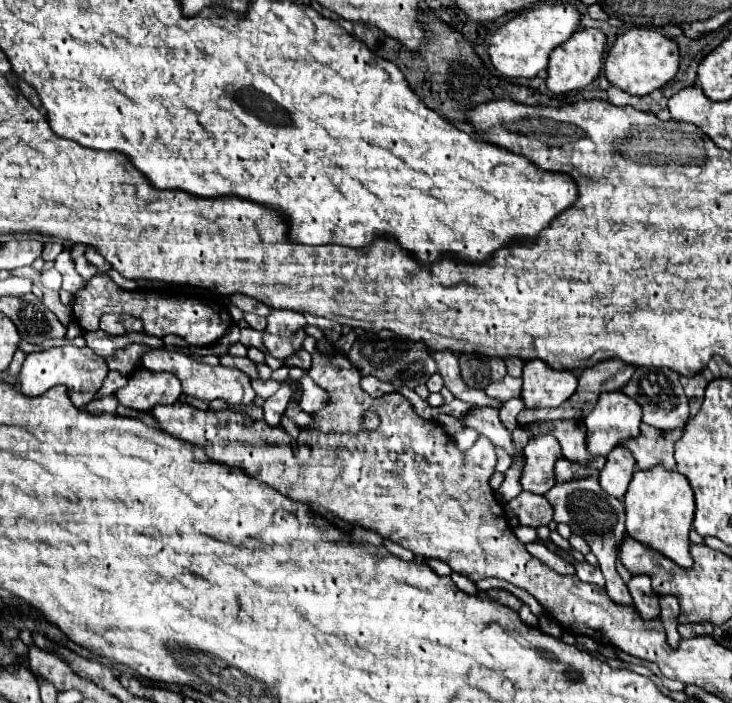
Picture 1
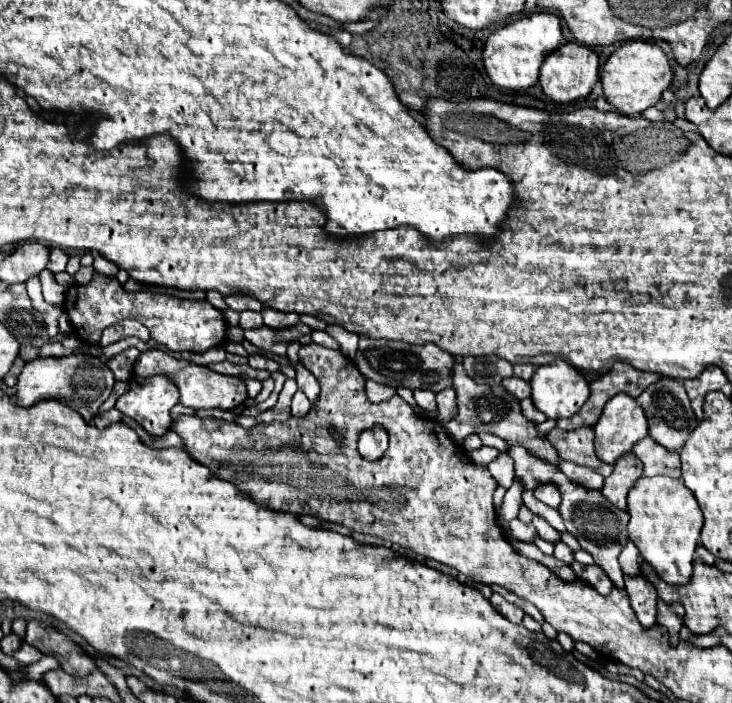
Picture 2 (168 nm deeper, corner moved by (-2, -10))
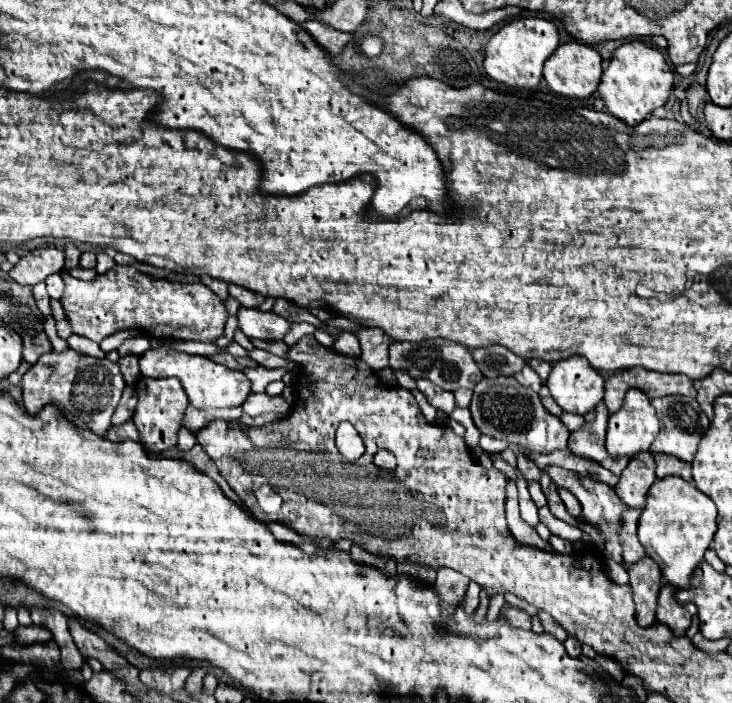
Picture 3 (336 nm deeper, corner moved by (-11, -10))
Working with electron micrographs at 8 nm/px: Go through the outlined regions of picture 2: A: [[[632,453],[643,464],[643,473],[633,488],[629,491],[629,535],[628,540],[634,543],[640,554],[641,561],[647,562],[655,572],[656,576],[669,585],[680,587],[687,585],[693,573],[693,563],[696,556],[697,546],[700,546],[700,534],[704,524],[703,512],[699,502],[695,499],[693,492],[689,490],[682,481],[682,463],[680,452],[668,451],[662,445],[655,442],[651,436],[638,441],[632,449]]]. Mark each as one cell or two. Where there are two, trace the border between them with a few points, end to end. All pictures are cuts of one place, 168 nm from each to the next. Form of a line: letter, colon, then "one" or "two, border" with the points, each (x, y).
A: two, border (644, 476), (664, 474), (681, 478)

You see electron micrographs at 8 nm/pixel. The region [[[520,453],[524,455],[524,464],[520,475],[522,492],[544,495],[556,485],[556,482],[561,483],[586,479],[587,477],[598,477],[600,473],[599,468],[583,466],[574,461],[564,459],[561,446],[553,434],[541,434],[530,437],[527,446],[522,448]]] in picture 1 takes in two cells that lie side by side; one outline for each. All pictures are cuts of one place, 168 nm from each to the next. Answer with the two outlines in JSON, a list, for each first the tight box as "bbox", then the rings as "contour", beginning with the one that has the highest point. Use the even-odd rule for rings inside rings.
[{"bbox":[520,434,562,495],"contour":[[[553,434],[530,437],[520,453],[524,455],[520,475],[522,492],[544,495],[556,485],[554,466],[562,457],[557,438]]]},{"bbox":[554,456,599,483],"contour":[[[563,456],[556,461],[554,466],[555,480],[559,483],[586,479],[587,477],[598,477],[599,473],[599,468],[583,466],[574,461],[564,459]]]}]

